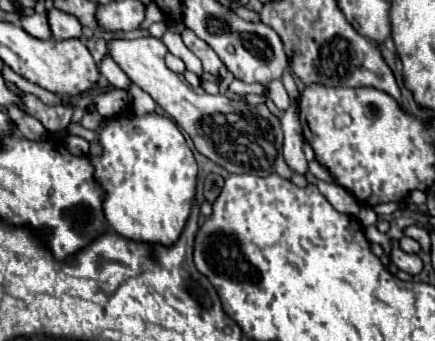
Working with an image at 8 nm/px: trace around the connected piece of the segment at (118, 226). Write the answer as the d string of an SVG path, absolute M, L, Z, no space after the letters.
M123 112L119 118L107 120L107 126L99 130L99 142L103 146L103 156L99 158L89 156L89 158L91 164L95 166L95 178L105 186L107 196L103 212L107 216L109 226L117 234L133 242L173 246L179 240L191 216L193 196L197 188L197 162L175 122L157 116L155 112L143 118L137 118L135 114L131 116L131 112Z

